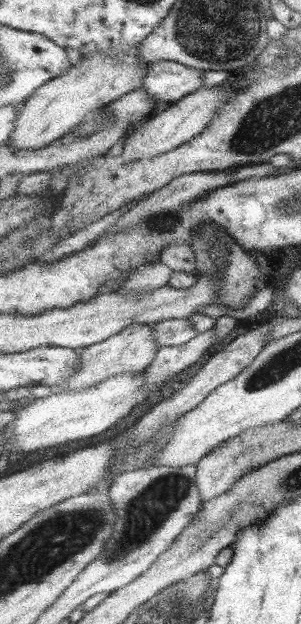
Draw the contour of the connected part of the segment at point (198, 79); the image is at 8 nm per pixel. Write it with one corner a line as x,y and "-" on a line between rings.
157,61
152,63
145,77
144,89
159,101
174,104
195,94
205,86
205,70
185,66
179,62

